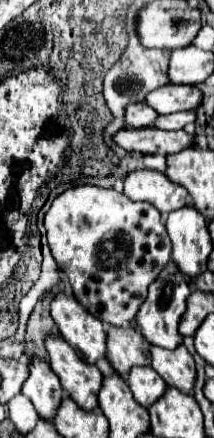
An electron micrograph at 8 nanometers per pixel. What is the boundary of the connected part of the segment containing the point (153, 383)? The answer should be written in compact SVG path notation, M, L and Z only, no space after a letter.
M131 367L127 383L131 387L133 397L143 407L149 407L151 403L155 403L167 389L163 379L159 379L159 373L155 373L151 367Z

